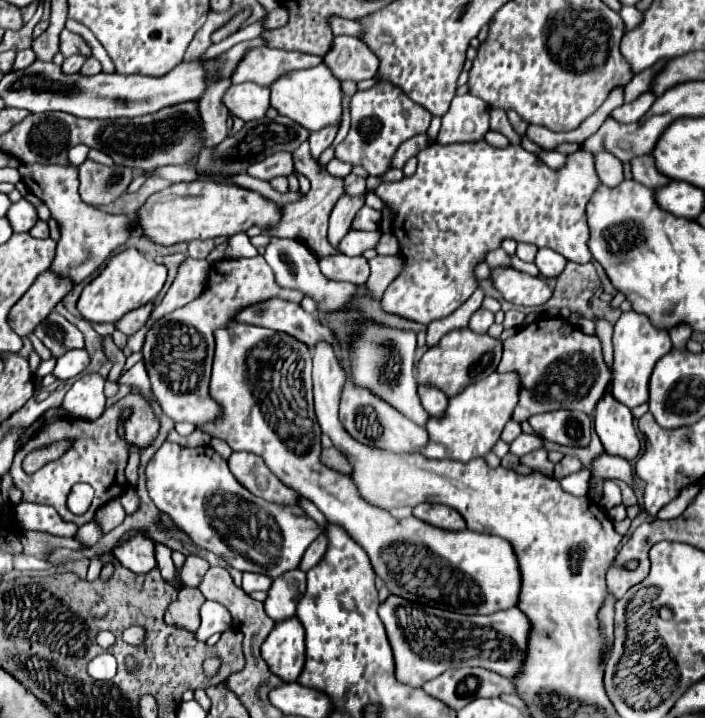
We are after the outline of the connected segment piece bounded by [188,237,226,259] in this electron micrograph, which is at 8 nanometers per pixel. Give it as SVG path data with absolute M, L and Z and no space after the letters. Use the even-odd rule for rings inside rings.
M216 237L216 239L210 239L210 241L190 241L190 243L188 243L188 255L190 255L192 259L206 259L206 257L210 255L210 251L212 251L216 245L224 243L224 241L226 241L224 237Z

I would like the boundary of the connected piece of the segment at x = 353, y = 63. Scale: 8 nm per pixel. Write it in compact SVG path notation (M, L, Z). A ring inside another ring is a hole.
M350 35L334 37L332 49L324 55L324 63L340 81L372 79L378 71L378 57L366 47L364 41Z

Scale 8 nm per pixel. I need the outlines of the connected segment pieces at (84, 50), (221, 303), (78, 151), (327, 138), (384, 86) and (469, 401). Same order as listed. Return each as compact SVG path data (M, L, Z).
M64 29L62 35L60 35L60 53L64 57L76 55L76 53L82 53L82 55L90 57L90 47L86 45L86 41L80 35L68 33L68 29Z
M262 255L252 259L222 259L212 265L210 279L204 291L192 303L164 315L152 325L146 335L142 355L146 359L152 393L158 399L162 411L172 421L204 425L206 421L218 417L218 405L208 395L210 371L214 361L214 329L222 329L224 325L232 323L242 309L274 297L300 303L304 295L292 289L278 287Z
M79 144L72 147L72 149L68 151L68 158L70 163L75 166L82 164L86 160L89 151L90 148L85 144Z
M320 129L318 133L310 133L310 153L312 153L312 157L314 159L318 159L320 157L320 153L326 149L326 147L330 147L330 143L332 143L332 139L336 137L336 129Z
M378 81L378 85L374 85L368 91L358 91L350 101L350 113L350 131L346 139L336 147L336 157L352 165L362 165L368 171L368 175L386 173L398 147L406 139L424 133L432 119L428 109L416 105L414 101L410 101L410 97L406 97L406 93L402 93L402 89L386 81Z
M494 371L490 377L478 381L478 385L470 385L466 393L452 397L442 419L430 419L426 423L426 431L430 433L430 445L422 449L424 457L430 459L460 459L472 461L476 457L484 457L494 443L500 439L504 425L512 419L512 413L518 405L522 383L518 373L498 373Z

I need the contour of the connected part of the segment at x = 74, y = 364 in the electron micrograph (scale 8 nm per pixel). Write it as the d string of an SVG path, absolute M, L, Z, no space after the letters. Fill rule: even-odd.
M74 349L62 357L58 357L56 361L56 369L54 375L62 381L78 377L80 373L84 373L90 365L90 353L86 349Z

